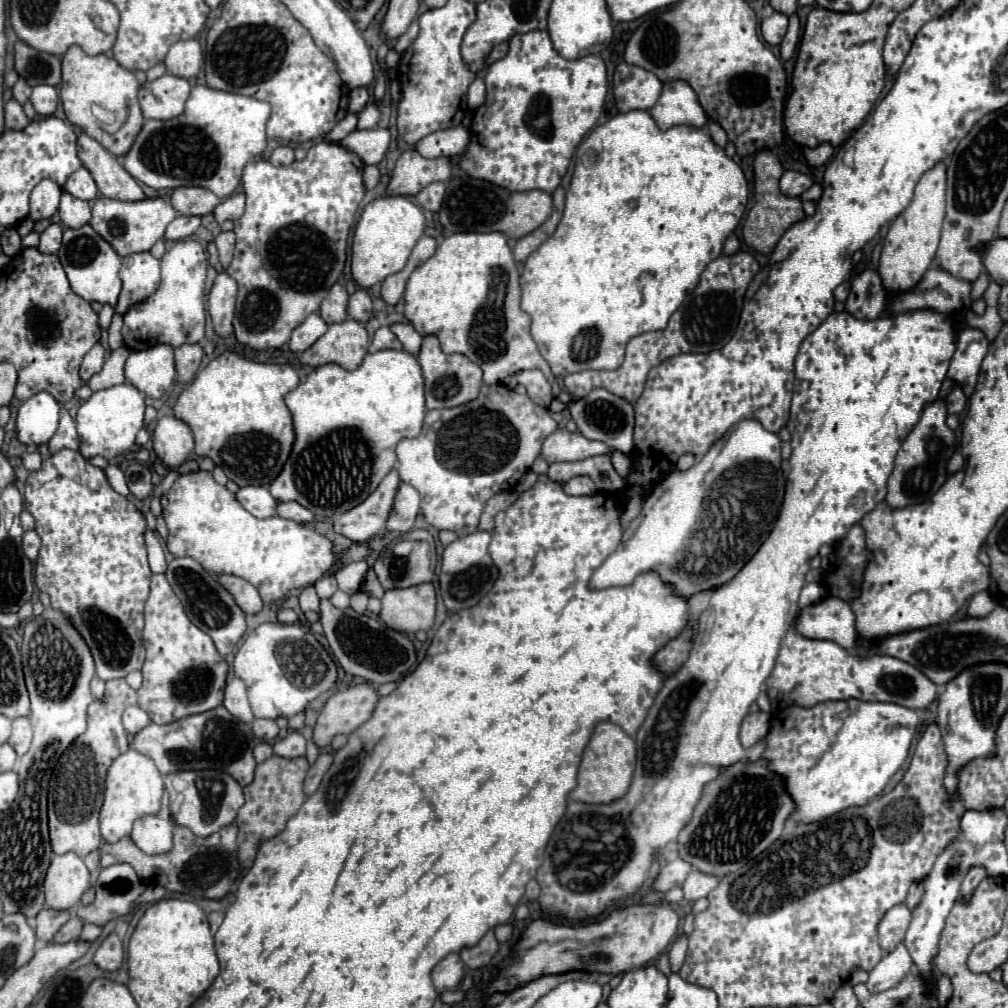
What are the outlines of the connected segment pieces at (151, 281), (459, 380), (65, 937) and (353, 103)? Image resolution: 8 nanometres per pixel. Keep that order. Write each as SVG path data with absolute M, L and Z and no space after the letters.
M134 253L122 259L120 267L122 291L118 297L116 311L124 315L130 305L146 299L160 285L160 263L152 253Z
M424 335L420 353L416 357L420 361L422 373L424 373L424 395L426 395L426 409L444 409L444 407L456 407L464 405L478 397L482 387L482 369L470 361L466 355L452 353L446 355L440 349L440 343L434 335Z
M74 915L56 935L54 935L54 939L52 939L52 943L68 943L68 941L76 941L78 939L78 935L80 935L80 931L82 931L82 921Z
M360 87L360 89L352 89L350 91L350 105L348 109L352 113L360 113L364 107L366 107L366 101L370 99L370 93L366 87Z

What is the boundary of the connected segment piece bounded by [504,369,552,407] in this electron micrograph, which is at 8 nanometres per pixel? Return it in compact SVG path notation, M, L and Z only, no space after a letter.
M524 369L520 373L514 373L512 377L506 377L504 383L520 383L528 389L528 395L532 397L532 401L536 401L542 407L548 407L552 401L552 389L548 379L544 377L542 371L538 369Z

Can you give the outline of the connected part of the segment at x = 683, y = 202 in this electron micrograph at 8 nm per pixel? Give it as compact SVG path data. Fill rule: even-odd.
M628 111L612 117L604 125L596 127L576 149L576 165L572 173L572 183L566 193L566 207L564 215L558 223L558 229L536 253L532 253L526 263L520 277L522 285L522 309L532 317L532 339L536 341L542 357L550 363L554 375L570 375L586 369L618 369L624 361L624 347L630 337L646 333L646 331L658 331L664 329L670 315L682 305L686 299L686 293L692 291L702 271L710 261L722 255L722 245L728 239L728 235L736 229L740 223L748 203L748 181L744 177L744 171L724 153L722 147L718 147L712 137L704 129L696 129L690 125L674 125L672 129L658 129L654 119L648 111Z

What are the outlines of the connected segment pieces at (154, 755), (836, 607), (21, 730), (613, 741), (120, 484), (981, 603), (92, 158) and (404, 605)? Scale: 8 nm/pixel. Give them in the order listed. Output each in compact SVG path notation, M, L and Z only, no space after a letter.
M224 705L216 709L196 713L192 717L184 717L182 721L174 721L168 725L146 725L140 733L136 733L130 741L130 747L150 757L162 775L186 769L220 769L222 773L232 775L242 787L254 781L256 761L252 755L254 733L246 723L246 743L244 743L244 723L238 721L232 713L226 711Z
M826 597L814 605L798 611L796 633L808 639L828 639L844 649L856 649L854 613L848 601L840 597Z
M18 717L12 721L12 735L10 735L10 745L14 747L14 751L20 755L24 755L30 747L30 741L32 741L32 727L30 727L30 721L26 717Z
M600 721L594 727L590 743L584 749L582 763L578 767L578 785L570 793L574 801L582 803L612 803L620 799L632 781L636 765L636 743L630 735L626 735L618 725L610 721Z
M110 465L106 469L106 477L108 477L108 481L110 481L110 485L112 485L114 491L118 491L124 497L130 497L130 491L128 491L126 481L124 481L124 473L122 473L122 469L118 465Z
M988 591L976 593L968 603L968 617L986 617L994 607L996 607L996 603L988 595Z
M86 133L78 135L78 157L82 165L92 173L100 195L120 201L140 201L144 193L134 177L122 167L118 157L106 151L98 141Z
M432 583L412 589L388 589L382 597L380 619L400 633L428 631L434 625L436 591Z

